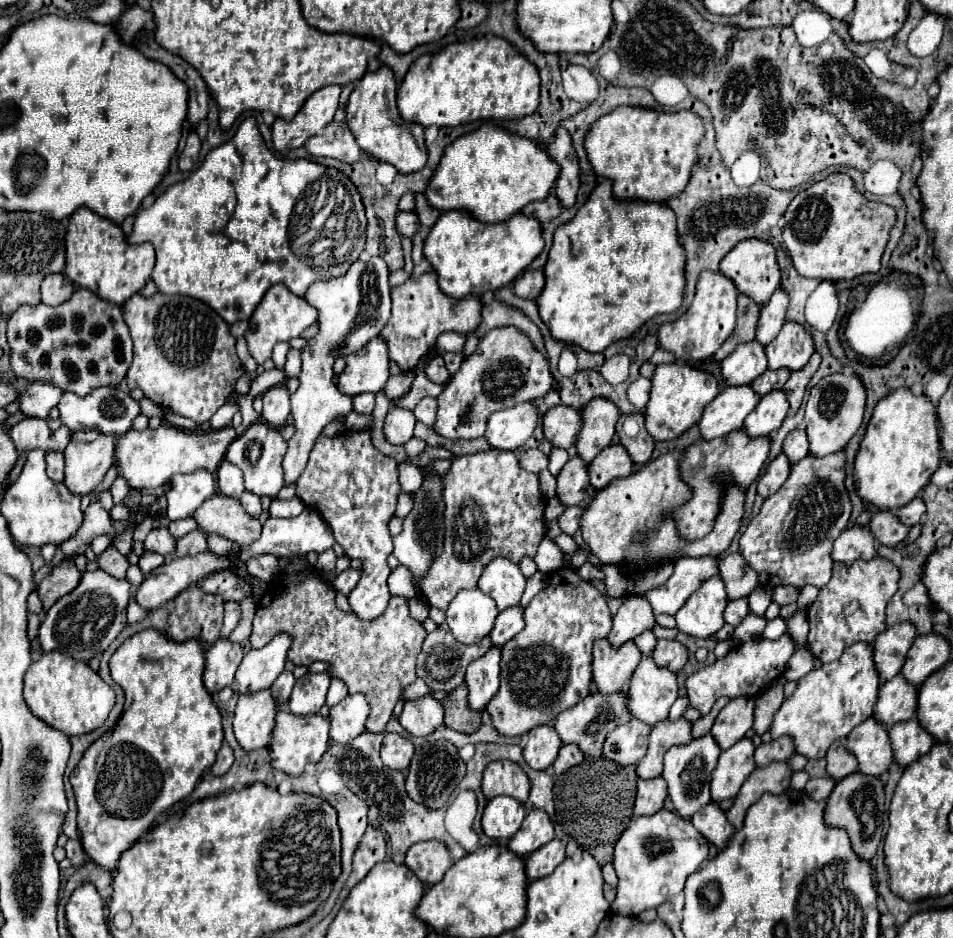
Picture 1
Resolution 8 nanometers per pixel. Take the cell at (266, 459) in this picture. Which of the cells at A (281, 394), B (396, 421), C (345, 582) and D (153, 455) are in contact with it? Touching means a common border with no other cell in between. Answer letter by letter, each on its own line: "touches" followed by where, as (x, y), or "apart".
A: touches (269, 424)
B: apart
C: apart
D: touches (229, 446)

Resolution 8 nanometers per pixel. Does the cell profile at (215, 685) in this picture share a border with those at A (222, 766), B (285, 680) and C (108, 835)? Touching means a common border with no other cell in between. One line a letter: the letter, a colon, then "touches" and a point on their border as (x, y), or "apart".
A: apart
B: apart
C: touches (203, 672)

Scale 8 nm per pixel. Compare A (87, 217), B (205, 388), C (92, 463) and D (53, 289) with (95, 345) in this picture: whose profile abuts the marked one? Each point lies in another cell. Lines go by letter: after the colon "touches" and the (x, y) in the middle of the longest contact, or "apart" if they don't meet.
A: touches (99, 295)
B: touches (131, 339)
C: apart
D: touches (60, 303)

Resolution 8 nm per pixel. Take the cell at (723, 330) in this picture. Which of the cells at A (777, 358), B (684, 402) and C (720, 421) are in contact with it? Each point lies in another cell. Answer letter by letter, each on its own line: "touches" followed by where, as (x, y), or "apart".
A: apart
B: touches (685, 362)
C: apart

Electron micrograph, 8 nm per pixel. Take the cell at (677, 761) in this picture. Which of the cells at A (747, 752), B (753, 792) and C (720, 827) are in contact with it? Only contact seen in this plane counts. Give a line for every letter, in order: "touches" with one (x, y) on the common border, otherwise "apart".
A: touches (711, 775)
B: apart
C: touches (700, 807)

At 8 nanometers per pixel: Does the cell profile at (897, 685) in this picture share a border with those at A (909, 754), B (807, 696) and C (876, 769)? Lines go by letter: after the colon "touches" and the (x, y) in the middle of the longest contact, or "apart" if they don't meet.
A: touches (902, 721)
B: touches (877, 699)
C: touches (880, 721)

